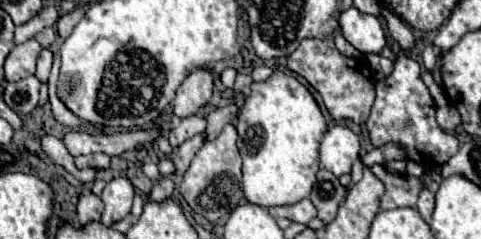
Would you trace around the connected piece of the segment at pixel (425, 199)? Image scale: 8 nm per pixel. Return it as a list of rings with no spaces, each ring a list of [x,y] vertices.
[[[424,189],[424,191],[420,193],[418,205],[416,205],[416,209],[420,211],[420,215],[422,215],[422,219],[424,219],[424,221],[430,221],[432,211],[434,211],[434,205],[436,205],[434,193],[432,193],[432,191],[428,191],[428,189]]]

